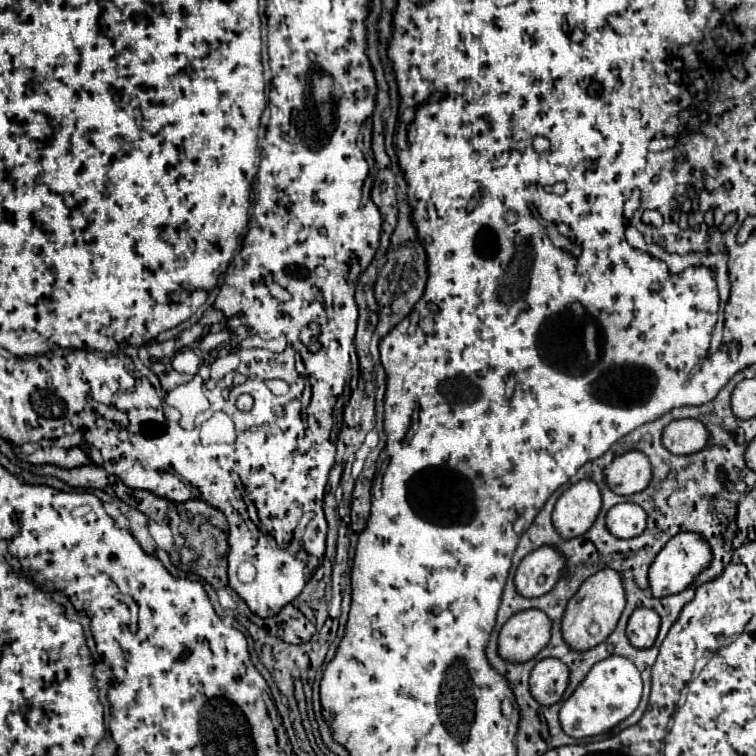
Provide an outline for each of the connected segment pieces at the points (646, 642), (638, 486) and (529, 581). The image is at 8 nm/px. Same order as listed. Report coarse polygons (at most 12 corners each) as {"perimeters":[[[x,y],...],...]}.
{"perimeters":[[[637,608],[627,624],[635,648],[653,646],[661,618]],[[643,452],[615,456],[605,470],[615,494],[643,492],[651,462]],[[541,546],[521,560],[515,588],[525,598],[557,584],[565,554]]]}

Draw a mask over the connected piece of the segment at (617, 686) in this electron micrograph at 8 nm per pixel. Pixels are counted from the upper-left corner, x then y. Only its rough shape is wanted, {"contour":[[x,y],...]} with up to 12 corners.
{"contour":[[597,662],[561,706],[563,732],[609,732],[639,706],[641,674]]}

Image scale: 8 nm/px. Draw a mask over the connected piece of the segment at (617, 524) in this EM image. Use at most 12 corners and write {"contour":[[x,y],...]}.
{"contour":[[623,502],[607,512],[607,528],[617,538],[641,536],[647,514]]}

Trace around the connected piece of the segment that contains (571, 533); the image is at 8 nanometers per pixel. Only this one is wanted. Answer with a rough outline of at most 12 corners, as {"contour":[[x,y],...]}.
{"contour":[[589,478],[557,500],[553,526],[563,538],[591,528],[601,492]]}

